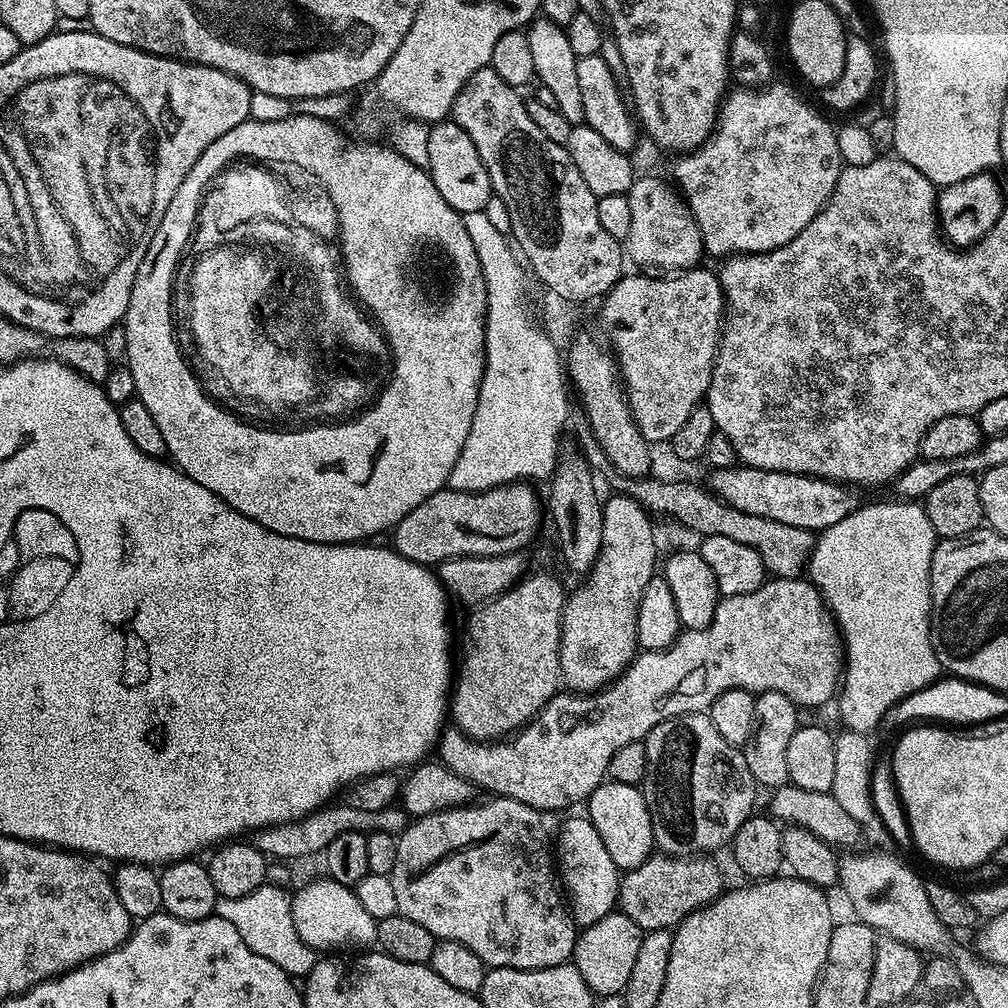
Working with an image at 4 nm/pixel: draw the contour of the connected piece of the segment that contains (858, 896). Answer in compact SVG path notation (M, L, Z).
M864 852L861 856L852 855L856 854L845 855L848 857L840 860L838 884L839 887L844 887L844 892L848 895L853 910L856 911L855 919L874 930L885 932L887 936L898 942L909 944L910 947L929 957L948 956L954 948L953 933L934 914L928 897L928 884L920 881L902 861L895 860L894 857L887 856L884 852Z

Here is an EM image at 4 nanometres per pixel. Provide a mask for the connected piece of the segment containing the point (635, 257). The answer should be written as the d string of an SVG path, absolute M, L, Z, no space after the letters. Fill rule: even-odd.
M657 175L637 177L626 198L631 211L630 234L624 241L629 258L645 276L665 277L681 271L688 271L701 263L704 256L704 243L701 231L693 220L692 211L684 202L675 187L669 186Z

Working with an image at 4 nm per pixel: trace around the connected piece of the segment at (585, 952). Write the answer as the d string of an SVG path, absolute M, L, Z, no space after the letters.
M613 910L589 928L577 935L576 945L572 951L571 963L575 964L582 982L590 986L593 997L618 996L630 982L630 973L638 959L638 946L642 946L645 931L639 928L626 913Z

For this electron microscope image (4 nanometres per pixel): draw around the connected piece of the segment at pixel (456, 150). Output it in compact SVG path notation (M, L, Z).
M449 118L441 120L429 127L430 134L430 162L426 169L431 176L434 186L438 186L438 194L454 206L454 210L461 214L480 214L483 213L486 202L494 195L490 174L478 158L478 150L474 142L470 142L470 134L462 130L455 120Z

